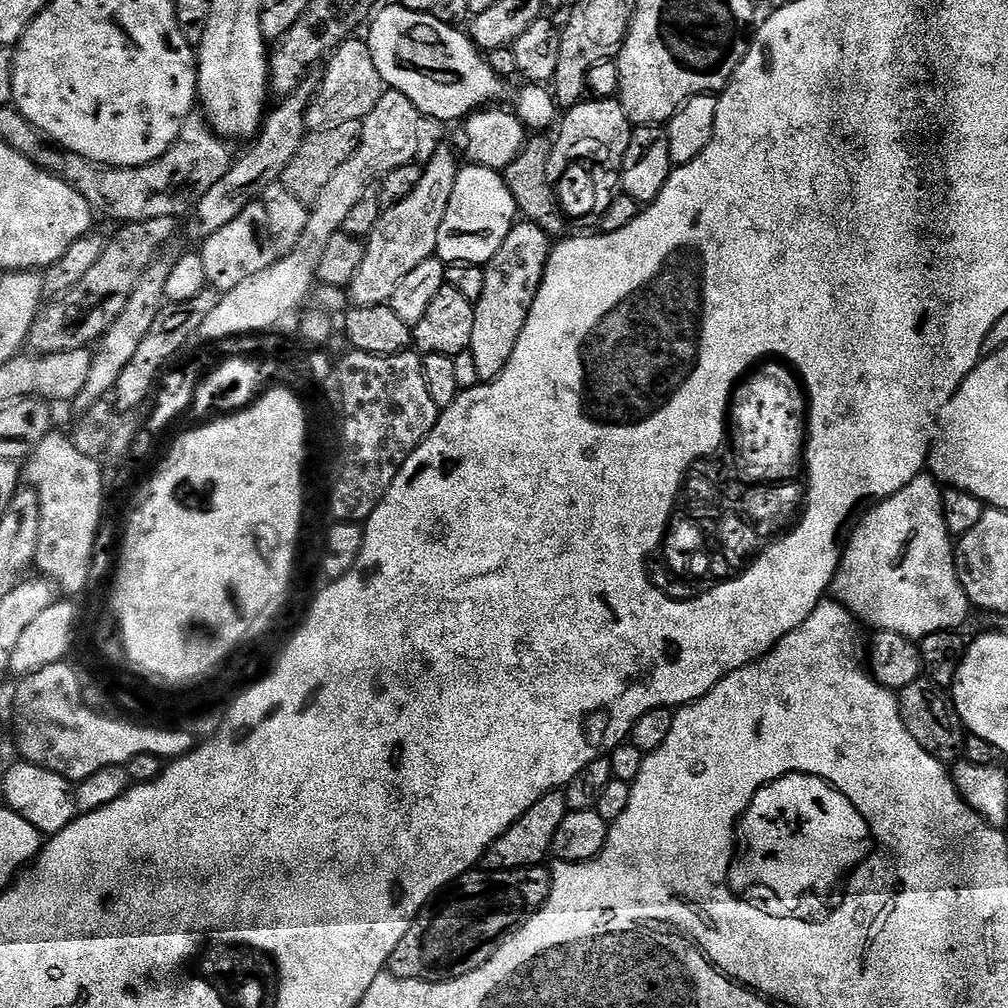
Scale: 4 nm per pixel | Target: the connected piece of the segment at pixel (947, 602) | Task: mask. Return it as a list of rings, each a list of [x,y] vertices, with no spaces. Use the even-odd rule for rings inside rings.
[[[921,474],[915,476],[907,486],[902,490],[898,490],[898,494],[881,500],[879,504],[869,508],[868,511],[864,513],[859,523],[855,525],[855,528],[856,533],[849,538],[848,544],[846,540],[846,547],[843,549],[840,565],[836,571],[836,577],[832,580],[830,592],[835,599],[840,601],[842,606],[846,606],[852,611],[853,616],[856,617],[861,625],[867,626],[867,624],[869,624],[869,626],[872,627],[872,630],[902,634],[907,640],[914,640],[917,642],[935,632],[947,632],[949,630],[959,629],[959,624],[968,616],[970,605],[968,603],[968,596],[964,593],[964,587],[961,586],[960,579],[956,573],[954,540],[946,526],[944,511],[942,510],[942,488],[931,475]]]

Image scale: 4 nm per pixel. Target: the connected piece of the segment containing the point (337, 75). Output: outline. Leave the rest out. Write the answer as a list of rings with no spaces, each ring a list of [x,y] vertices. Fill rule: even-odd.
[[[349,38],[327,57],[328,69],[324,72],[324,80],[319,81],[314,102],[308,105],[309,129],[327,128],[333,122],[341,120],[363,121],[365,116],[378,106],[378,98],[386,91],[384,79],[374,66],[374,58],[370,54],[367,43],[363,39]]]

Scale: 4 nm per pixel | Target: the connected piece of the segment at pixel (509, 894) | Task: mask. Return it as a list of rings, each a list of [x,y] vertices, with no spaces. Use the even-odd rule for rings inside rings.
[[[544,866],[462,874],[412,919],[410,930],[406,930],[392,955],[392,975],[435,982],[478,970],[495,954],[501,940],[548,901],[551,889],[552,874]]]

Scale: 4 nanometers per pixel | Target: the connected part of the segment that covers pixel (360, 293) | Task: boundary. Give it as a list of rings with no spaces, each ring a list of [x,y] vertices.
[[[440,148],[428,164],[423,165],[424,173],[414,186],[414,194],[402,198],[392,208],[381,211],[380,221],[366,238],[362,264],[354,274],[352,283],[347,285],[351,303],[358,308],[388,304],[398,282],[422,266],[422,262],[436,256],[438,230],[442,230],[442,218],[446,218],[446,206],[450,206],[450,194],[454,194],[454,182],[458,178],[462,164],[448,148]]]

